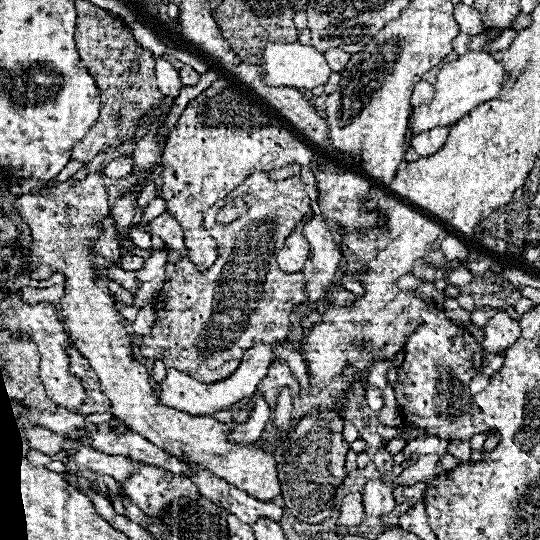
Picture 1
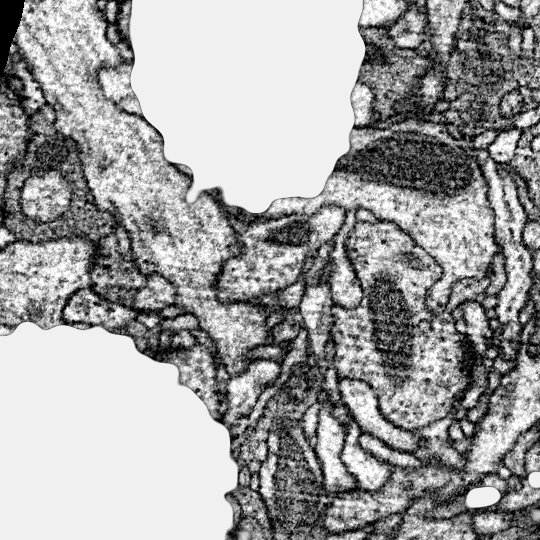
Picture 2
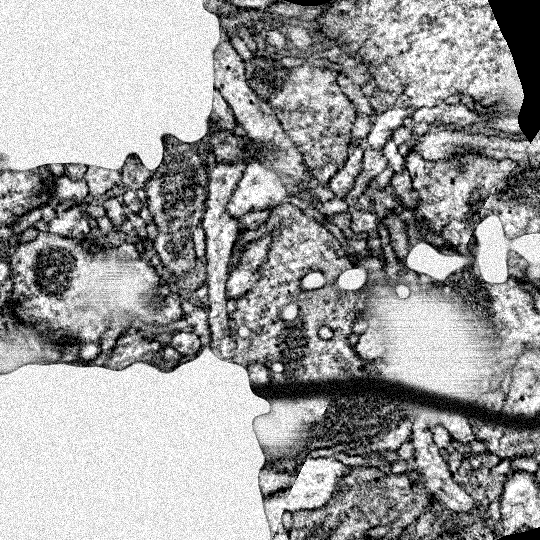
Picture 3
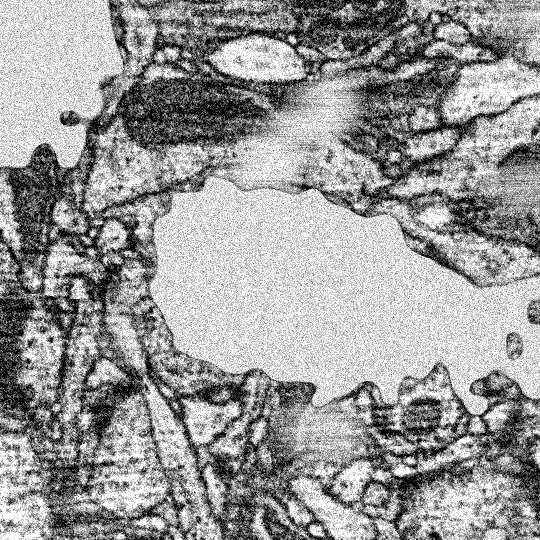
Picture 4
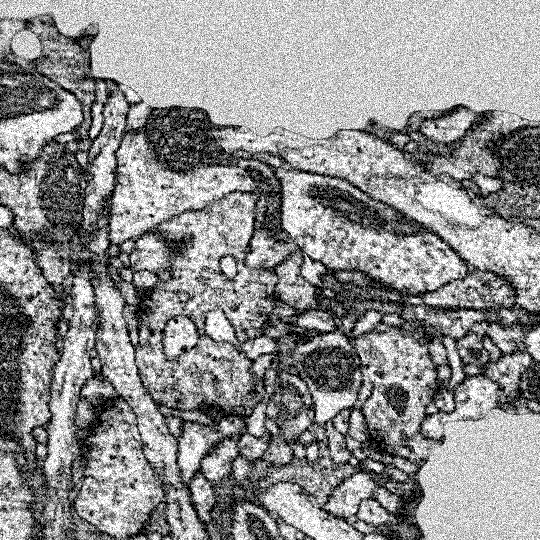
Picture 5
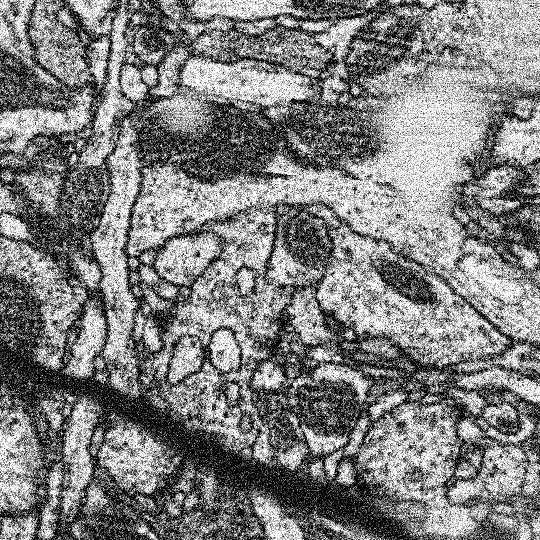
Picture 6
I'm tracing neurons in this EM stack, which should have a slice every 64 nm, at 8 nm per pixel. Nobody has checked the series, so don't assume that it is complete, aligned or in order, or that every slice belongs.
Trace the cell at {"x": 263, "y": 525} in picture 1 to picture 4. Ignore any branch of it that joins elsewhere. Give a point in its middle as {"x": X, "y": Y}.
{"x": 218, "y": 494}

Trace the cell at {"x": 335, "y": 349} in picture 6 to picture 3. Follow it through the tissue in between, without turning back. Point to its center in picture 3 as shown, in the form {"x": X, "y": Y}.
{"x": 187, "y": 343}

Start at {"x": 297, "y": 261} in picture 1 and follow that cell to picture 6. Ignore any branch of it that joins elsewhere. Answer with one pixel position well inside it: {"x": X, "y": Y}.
{"x": 302, "y": 247}

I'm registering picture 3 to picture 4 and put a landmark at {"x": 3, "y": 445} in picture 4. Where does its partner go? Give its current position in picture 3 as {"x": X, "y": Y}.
{"x": 441, "y": 88}

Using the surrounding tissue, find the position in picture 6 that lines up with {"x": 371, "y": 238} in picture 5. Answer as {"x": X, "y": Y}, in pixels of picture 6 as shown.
{"x": 408, "y": 307}

